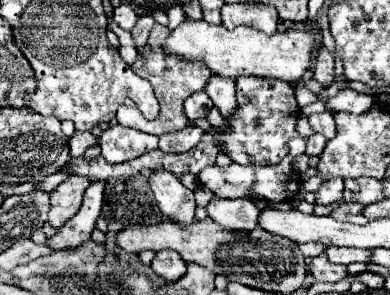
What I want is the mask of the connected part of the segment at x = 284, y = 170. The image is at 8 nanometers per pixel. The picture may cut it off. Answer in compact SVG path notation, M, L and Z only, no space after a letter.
M297 136L289 140L289 154L275 166L263 166L263 168L251 168L251 166L241 166L237 162L231 162L229 166L207 166L201 170L197 176L203 186L207 186L215 196L219 198L265 198L271 202L289 202L295 198L301 186L299 174L293 170L293 160L305 152L307 140L303 136Z

